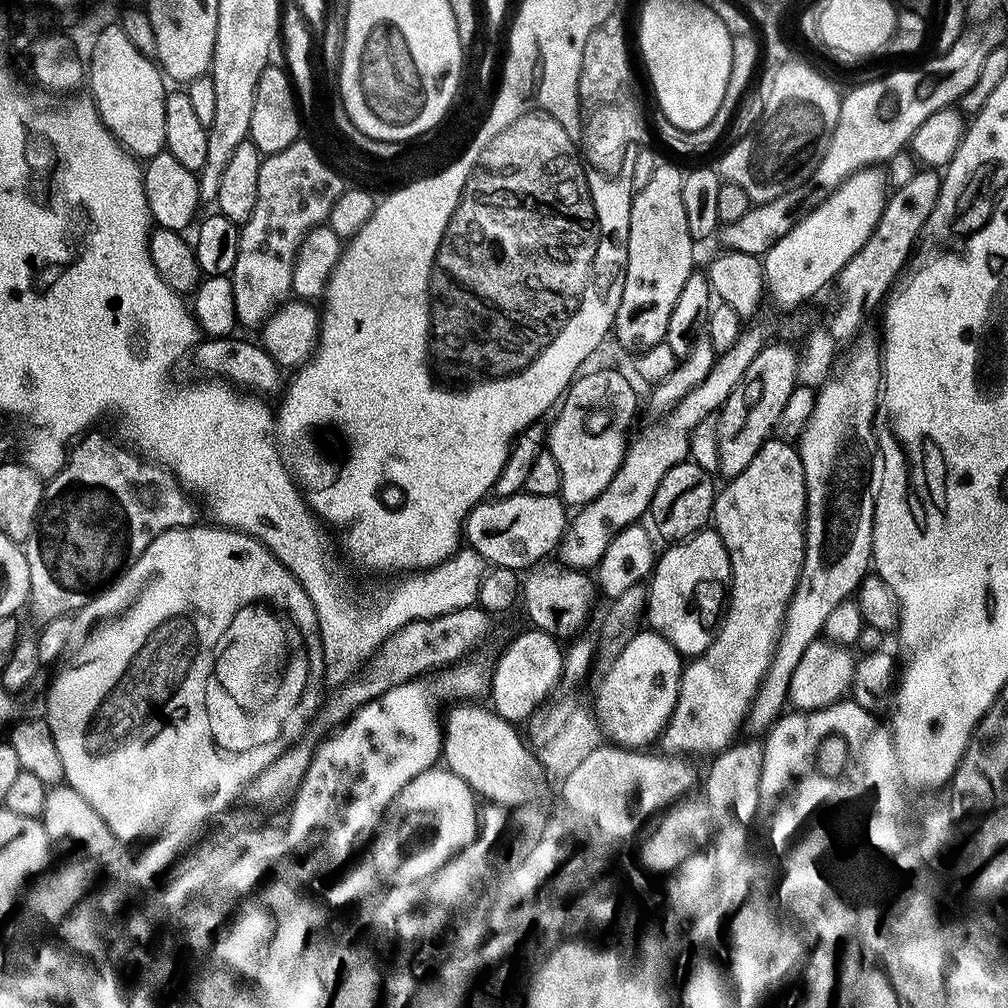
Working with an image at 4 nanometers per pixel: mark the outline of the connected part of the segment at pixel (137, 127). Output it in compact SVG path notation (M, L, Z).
M119 30L104 32L96 40L96 61L92 64L92 76L96 79L99 103L108 119L120 134L141 154L165 151L166 98L170 85L156 64L151 51L134 46L126 34Z

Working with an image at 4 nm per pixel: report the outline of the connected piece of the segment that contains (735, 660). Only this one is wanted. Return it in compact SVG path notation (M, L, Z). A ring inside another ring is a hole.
M775 438L767 440L750 458L750 462L724 488L715 493L712 501L710 535L722 550L728 571L726 595L720 621L720 633L714 645L699 660L685 665L682 670L681 697L671 728L665 735L661 751L665 754L695 756L724 749L731 745L736 727L755 692L757 680L765 670L765 660L776 644L784 603L791 592L797 565L800 561L803 520L803 481L795 445L784 444Z

